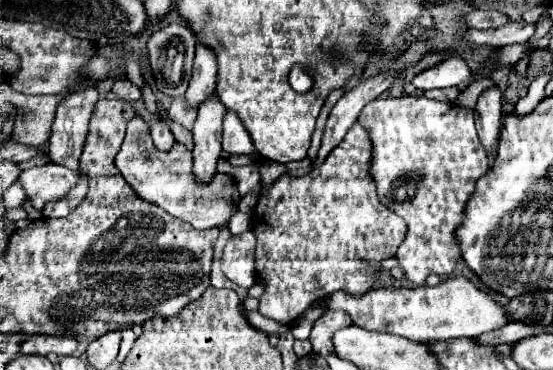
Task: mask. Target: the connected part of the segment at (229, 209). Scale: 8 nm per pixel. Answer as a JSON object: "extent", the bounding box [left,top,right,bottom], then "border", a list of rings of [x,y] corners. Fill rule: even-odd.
{"extent":[114,114,240,230],"border":[[[138,114],[128,122],[126,140],[120,152],[116,154],[114,164],[124,176],[124,180],[134,188],[134,192],[140,194],[140,198],[158,204],[174,218],[192,224],[196,230],[224,228],[228,226],[230,218],[238,212],[240,192],[232,176],[216,174],[212,182],[204,182],[204,186],[200,186],[200,182],[196,182],[192,174],[192,152],[180,142],[174,142],[170,152],[156,150],[148,124]]]}

